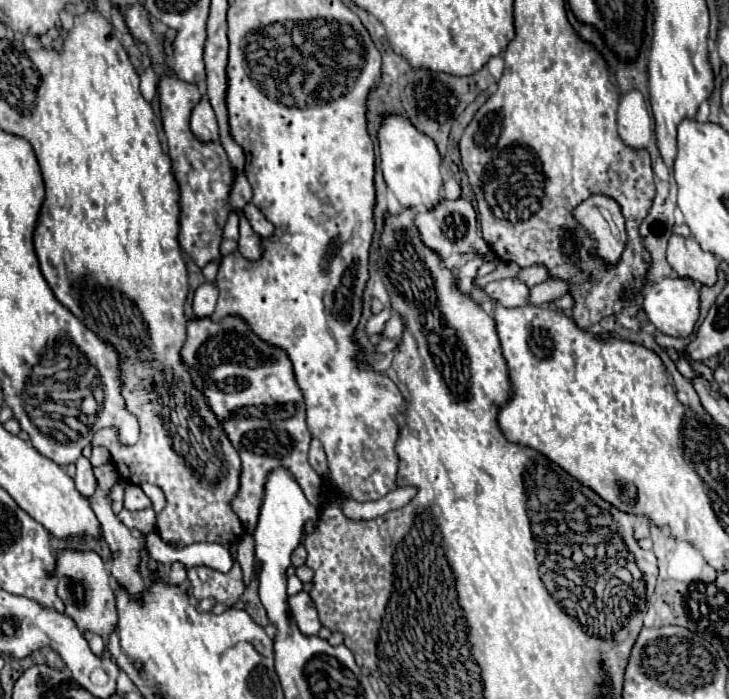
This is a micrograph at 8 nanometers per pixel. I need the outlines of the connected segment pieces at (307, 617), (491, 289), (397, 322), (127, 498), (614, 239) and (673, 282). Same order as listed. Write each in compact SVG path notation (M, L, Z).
M300 591L298 595L288 599L290 605L290 615L294 617L294 621L298 623L300 631L304 635L318 635L320 631L320 619L318 619L318 611L310 599L310 595L306 591Z
M512 277L512 279L500 279L500 281L488 283L486 293L494 301L500 301L504 307L520 307L528 303L530 287L522 283L518 277Z
M392 315L386 323L384 323L384 329L382 329L382 333L380 333L380 337L382 339L396 339L400 333L404 331L404 321L402 321L402 317L400 315Z
M126 485L124 493L124 507L130 511L140 511L140 509L150 509L152 501L144 495L144 491L138 485Z
M590 195L572 211L574 219L596 241L592 255L604 259L606 265L616 265L626 247L626 229L620 205L606 195Z
M664 277L644 289L644 311L652 325L670 337L690 337L700 317L700 289L688 277Z

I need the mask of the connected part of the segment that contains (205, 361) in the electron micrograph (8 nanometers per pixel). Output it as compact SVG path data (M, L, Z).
M208 317L204 319L192 319L186 331L186 343L180 351L182 363L188 367L188 373L192 375L192 383L196 383L198 391L204 391L204 397L208 399L208 407L212 407L212 413L216 419L220 419L220 425L224 427L224 433L228 435L230 443L236 447L240 455L240 491L236 493L236 499L232 499L232 509L244 523L244 531L252 533L258 521L258 511L264 495L264 481L270 469L274 467L288 467L296 481L300 483L304 495L308 501L316 507L324 503L324 483L322 477L310 467L308 463L308 447L310 447L310 433L306 427L306 409L304 409L304 397L302 391L296 385L292 363L286 357L282 349L276 349L272 345L266 345L260 341L242 319L238 317L226 317L222 323L212 323Z

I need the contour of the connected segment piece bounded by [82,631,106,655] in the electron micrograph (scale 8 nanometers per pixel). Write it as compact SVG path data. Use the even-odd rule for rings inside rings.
M82 631L82 635L86 637L86 641L88 641L90 649L92 649L96 655L102 655L102 653L106 653L106 643L104 643L104 639L102 639L100 635L96 635L96 633L90 633L90 631Z

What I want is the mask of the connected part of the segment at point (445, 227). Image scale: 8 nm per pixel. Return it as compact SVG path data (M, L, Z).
M458 197L454 201L440 199L440 203L436 203L436 207L432 207L432 211L416 213L416 225L418 225L418 231L422 235L422 241L430 249L434 249L442 259L446 259L454 251L458 251L458 253L482 253L488 259L492 257L488 243L478 233L478 217L476 217L472 203L462 199L462 197Z

